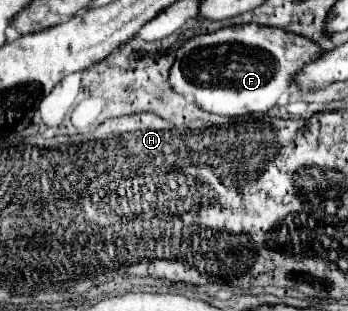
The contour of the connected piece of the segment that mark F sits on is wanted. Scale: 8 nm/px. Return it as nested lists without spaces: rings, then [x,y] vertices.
[[[230,25],[224,29],[218,29],[214,33],[202,33],[186,41],[176,51],[176,61],[170,67],[168,83],[172,91],[188,97],[192,95],[194,103],[202,107],[204,111],[224,115],[224,117],[240,117],[248,113],[266,113],[274,107],[276,99],[282,93],[288,93],[292,87],[292,75],[302,69],[306,63],[314,61],[320,55],[318,47],[294,33],[288,33],[284,29],[274,27],[260,27],[260,25]]]

